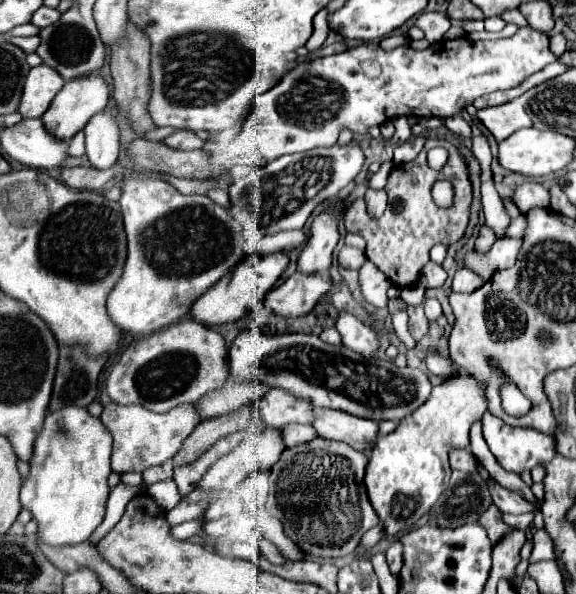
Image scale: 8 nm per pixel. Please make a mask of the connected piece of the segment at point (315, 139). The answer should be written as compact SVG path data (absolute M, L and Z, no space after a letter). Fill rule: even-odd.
M530 27L518 29L518 33L510 39L496 39L496 41L472 41L466 37L452 39L452 41L438 41L432 43L424 51L416 51L412 47L396 47L392 51L380 49L378 43L364 43L354 49L346 49L338 55L320 57L314 61L298 61L296 67L288 71L270 91L264 91L256 97L254 109L246 119L242 133L238 135L240 149L244 155L256 153L266 159L278 159L284 155L284 139L286 139L286 155L312 151L316 147L332 147L342 129L350 129L352 133L366 135L370 127L380 127L386 121L396 117L452 117L466 109L474 99L518 87L524 79L532 73L544 69L546 65L554 63L556 55L548 49L548 35L538 33ZM364 59L376 59L382 65L382 73L378 79L368 79L362 73L360 63Z

